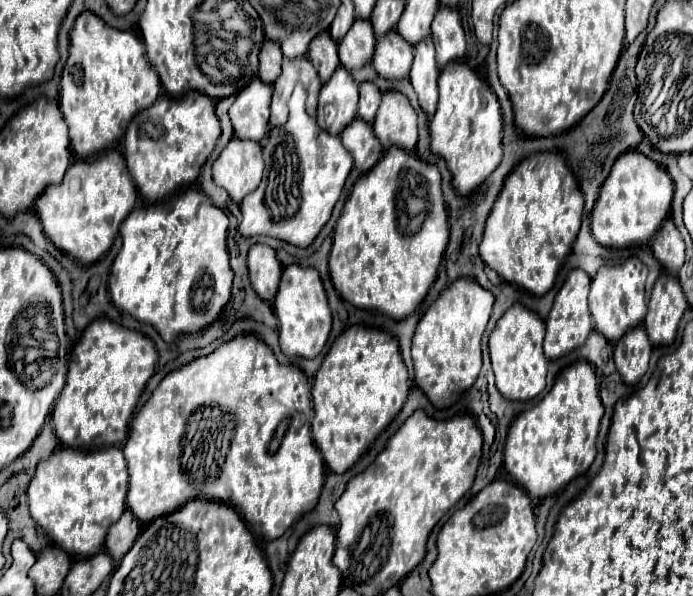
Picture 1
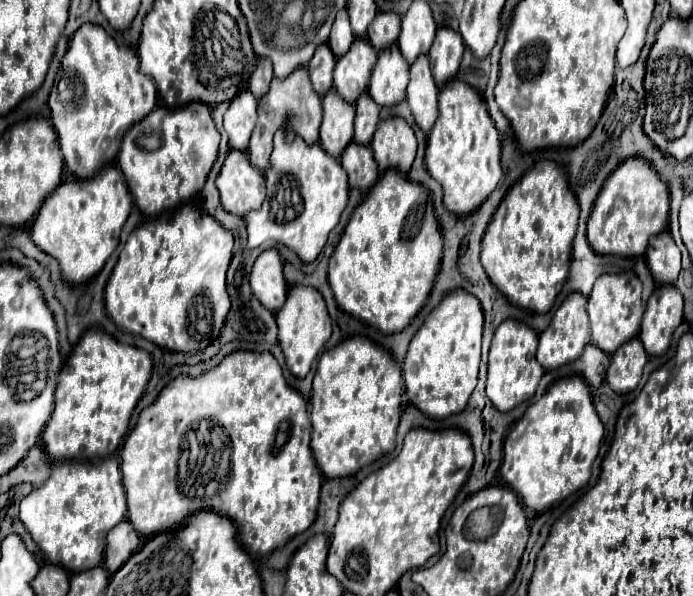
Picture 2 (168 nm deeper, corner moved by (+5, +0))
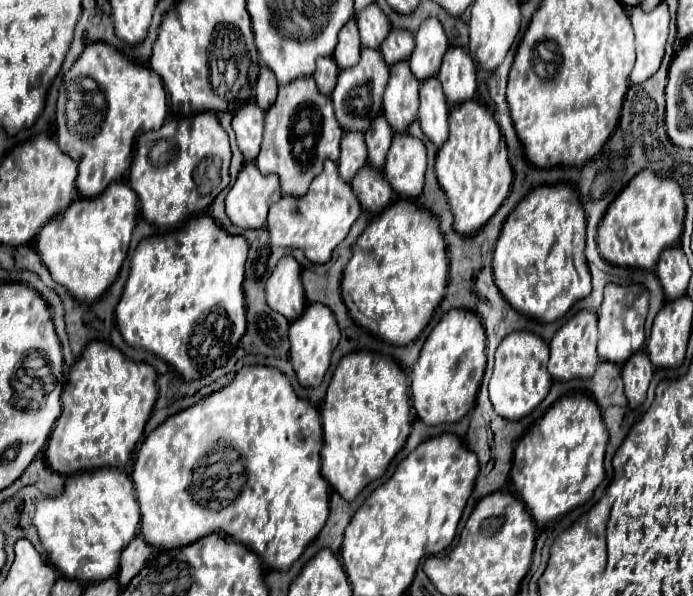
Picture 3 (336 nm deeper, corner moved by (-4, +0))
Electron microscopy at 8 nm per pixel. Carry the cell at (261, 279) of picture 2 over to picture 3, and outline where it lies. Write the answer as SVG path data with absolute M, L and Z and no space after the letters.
M282 257L266 283L266 299L270 309L294 321L304 313L306 297L300 281L300 263L294 257Z

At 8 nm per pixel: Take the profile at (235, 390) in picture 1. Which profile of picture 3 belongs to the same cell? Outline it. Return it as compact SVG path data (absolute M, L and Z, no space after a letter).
M244 365L230 385L212 393L210 397L204 397L196 405L168 417L162 425L158 425L146 437L144 445L140 445L140 449L136 453L136 461L134 461L132 481L134 481L136 497L140 503L140 513L142 513L140 525L142 525L144 541L148 541L148 545L154 545L160 549L178 549L178 547L196 543L200 537L218 533L222 537L236 539L238 543L252 549L266 567L288 571L292 567L292 563L304 553L304 549L316 539L316 535L322 531L322 527L328 519L330 489L328 489L328 483L324 481L324 477L320 475L320 449L322 449L322 423L320 423L318 409L310 401L300 399L294 393L288 377L282 371L272 369L272 367L262 367L262 365L256 365L256 367Z

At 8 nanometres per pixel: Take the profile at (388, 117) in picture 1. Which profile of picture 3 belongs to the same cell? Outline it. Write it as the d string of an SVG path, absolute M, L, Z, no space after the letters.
M396 133L384 167L386 181L404 199L420 197L424 187L424 171L426 171L424 143L408 133L402 135Z

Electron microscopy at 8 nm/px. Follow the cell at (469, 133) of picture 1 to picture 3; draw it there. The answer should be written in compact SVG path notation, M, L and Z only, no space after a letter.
M464 101L450 111L450 137L440 147L436 157L436 177L446 193L454 215L454 229L460 235L472 237L498 211L510 193L514 173L508 161L508 149L500 127L486 107L476 101Z

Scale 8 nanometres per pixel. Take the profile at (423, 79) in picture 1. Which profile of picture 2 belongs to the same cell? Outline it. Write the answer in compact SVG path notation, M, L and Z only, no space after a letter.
M417 57L411 65L411 81L407 85L407 101L411 107L411 113L415 117L415 123L421 127L421 131L429 133L435 119L437 119L437 95L439 89L435 85L435 79L429 71L429 57Z

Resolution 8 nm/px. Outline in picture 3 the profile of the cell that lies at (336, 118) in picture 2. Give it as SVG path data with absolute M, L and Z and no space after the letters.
M344 133L342 137L342 153L338 159L338 173L340 177L350 183L352 177L368 163L366 157L366 143L364 135L360 133Z

